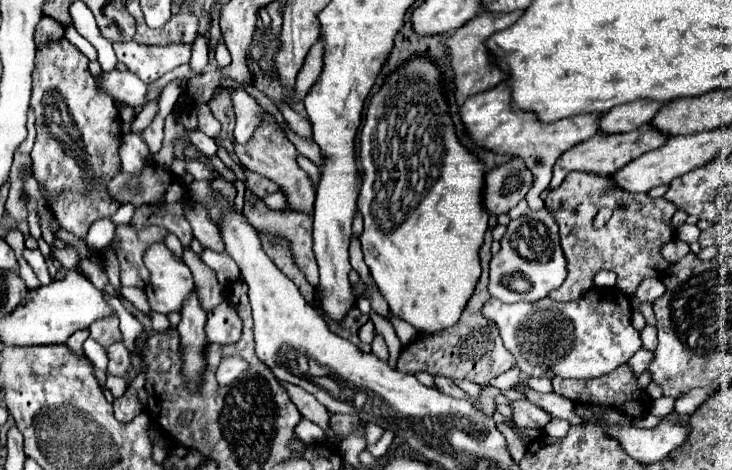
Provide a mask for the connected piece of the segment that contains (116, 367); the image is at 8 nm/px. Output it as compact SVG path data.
M116 342L108 348L108 374L114 374L114 376L124 376L126 370L128 370L128 364L130 364L130 358L128 358L128 350L122 342Z

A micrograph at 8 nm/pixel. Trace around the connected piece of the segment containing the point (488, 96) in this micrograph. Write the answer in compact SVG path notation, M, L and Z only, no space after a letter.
M500 82L496 88L490 88L488 92L480 92L476 96L466 98L466 102L460 108L462 122L466 124L468 134L476 140L478 146L486 146L494 152L508 152L524 158L526 166L534 174L534 186L526 196L530 210L544 208L544 202L540 200L540 192L550 184L552 180L552 164L560 158L562 152L576 146L578 142L584 142L592 138L600 130L600 116L570 116L564 120L556 120L552 124L544 124L542 120L536 120L534 112L524 112L512 104L512 88L508 82Z

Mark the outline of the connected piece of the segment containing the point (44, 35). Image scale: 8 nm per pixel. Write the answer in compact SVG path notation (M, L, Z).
M43 17L37 24L34 40L36 47L46 45L52 41L58 41L64 36L64 29L56 21Z

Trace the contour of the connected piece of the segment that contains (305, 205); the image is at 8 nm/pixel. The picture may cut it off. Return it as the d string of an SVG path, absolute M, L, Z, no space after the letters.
M262 108L262 124L254 130L252 138L246 142L246 144L238 144L234 140L234 152L240 160L240 164L252 172L258 172L262 176L268 176L270 180L274 180L278 186L284 188L284 194L290 202L292 208L296 210L302 210L302 212L312 212L312 206L314 206L314 188L312 188L312 182L308 178L308 174L304 170L300 170L298 162L296 162L296 156L298 156L298 150L296 146L288 140L284 128L274 120L274 116L270 112L266 112Z

